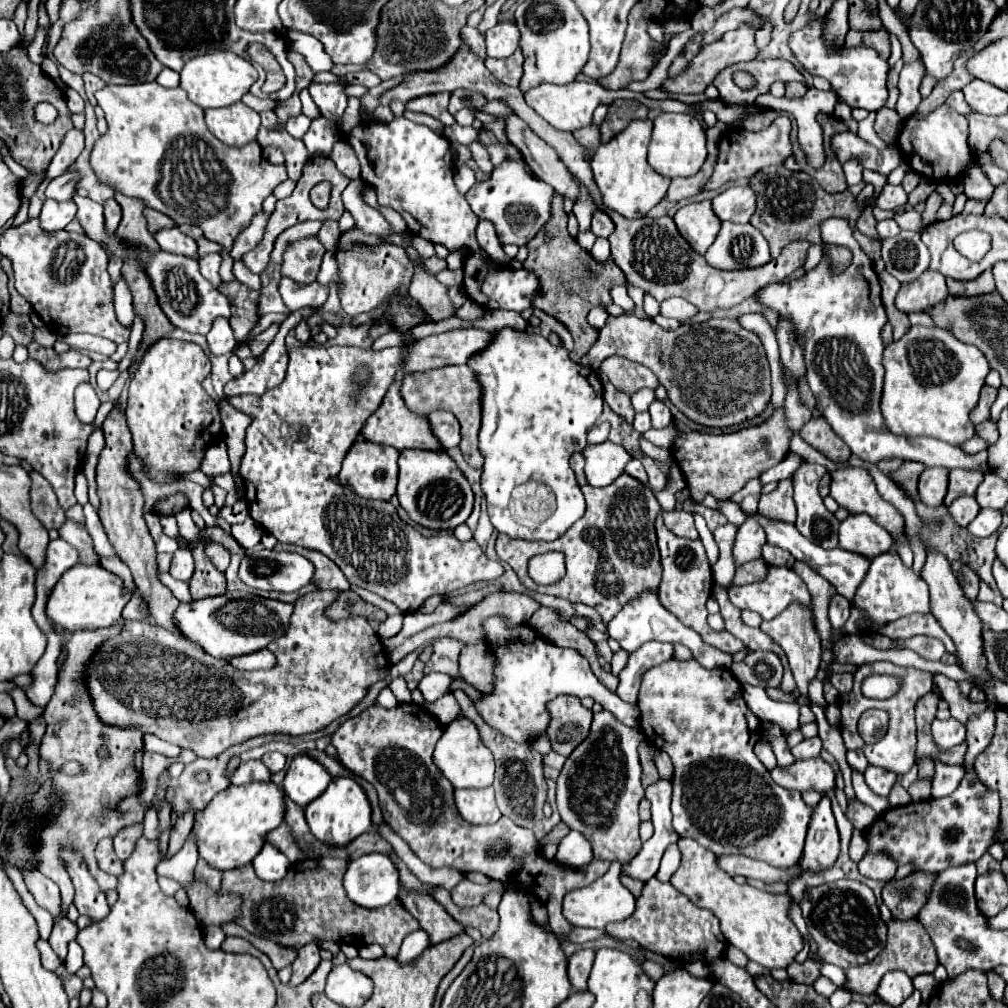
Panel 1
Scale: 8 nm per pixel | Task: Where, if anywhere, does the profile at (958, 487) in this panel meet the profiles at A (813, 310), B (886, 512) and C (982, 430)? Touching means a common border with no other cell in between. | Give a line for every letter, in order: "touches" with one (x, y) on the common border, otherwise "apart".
A: touches (967, 469)
B: apart
C: apart

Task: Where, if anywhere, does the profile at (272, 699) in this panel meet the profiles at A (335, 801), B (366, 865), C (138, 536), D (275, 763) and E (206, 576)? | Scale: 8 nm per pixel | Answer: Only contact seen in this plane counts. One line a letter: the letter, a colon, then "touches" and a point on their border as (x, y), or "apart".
A: apart
B: apart
C: touches (167, 629)
D: apart
E: apart

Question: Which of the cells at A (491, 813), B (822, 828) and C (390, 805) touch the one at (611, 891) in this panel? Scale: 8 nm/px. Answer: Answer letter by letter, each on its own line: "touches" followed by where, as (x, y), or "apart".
A: apart
B: apart
C: touches (574, 890)

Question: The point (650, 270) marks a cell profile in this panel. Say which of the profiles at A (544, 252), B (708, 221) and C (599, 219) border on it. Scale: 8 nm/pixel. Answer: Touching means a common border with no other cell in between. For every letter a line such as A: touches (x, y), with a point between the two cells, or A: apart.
A: touches (619, 268)
B: touches (685, 238)
C: touches (613, 222)

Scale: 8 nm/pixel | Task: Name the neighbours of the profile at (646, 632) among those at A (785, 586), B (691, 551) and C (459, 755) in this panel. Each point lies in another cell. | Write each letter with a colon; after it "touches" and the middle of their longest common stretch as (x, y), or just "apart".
A: apart
B: touches (691, 628)
C: apart

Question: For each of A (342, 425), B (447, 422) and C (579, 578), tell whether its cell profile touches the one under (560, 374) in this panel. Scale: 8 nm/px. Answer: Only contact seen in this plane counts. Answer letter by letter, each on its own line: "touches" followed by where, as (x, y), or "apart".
A: touches (481, 349)
B: apart
C: touches (572, 524)

